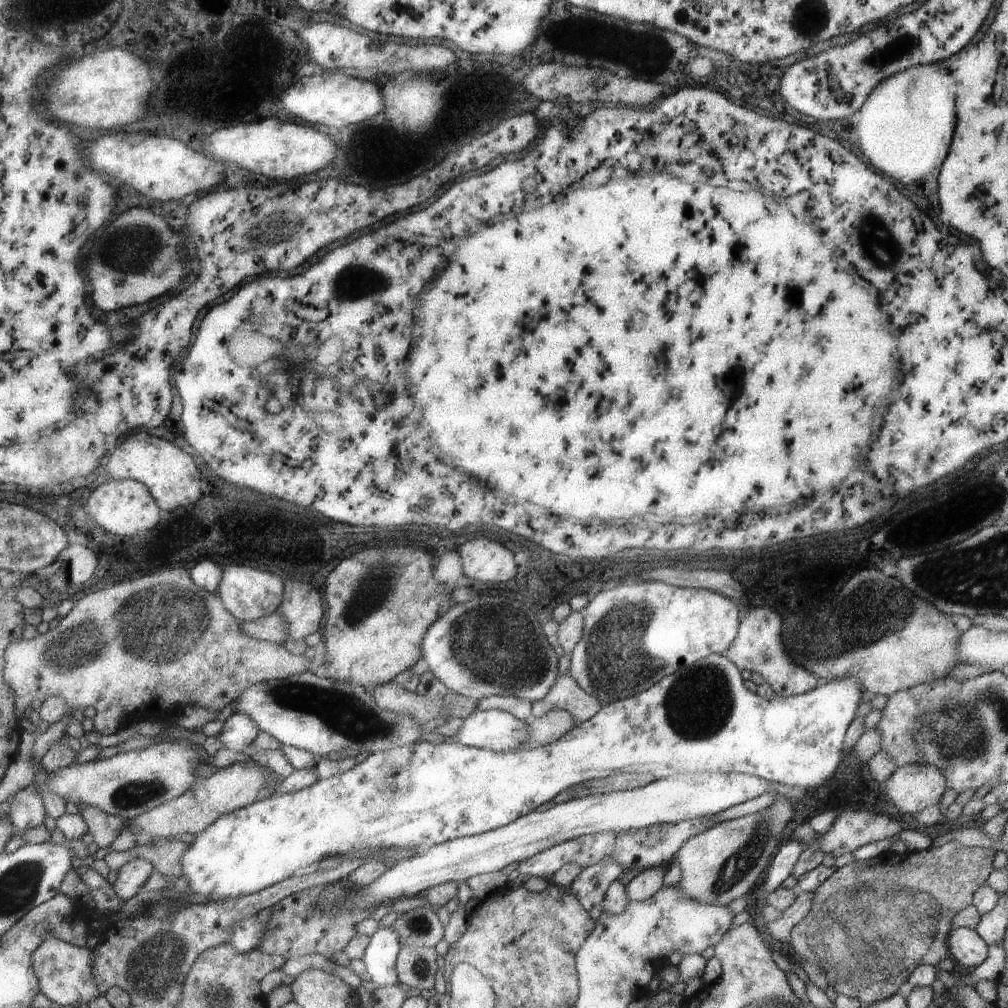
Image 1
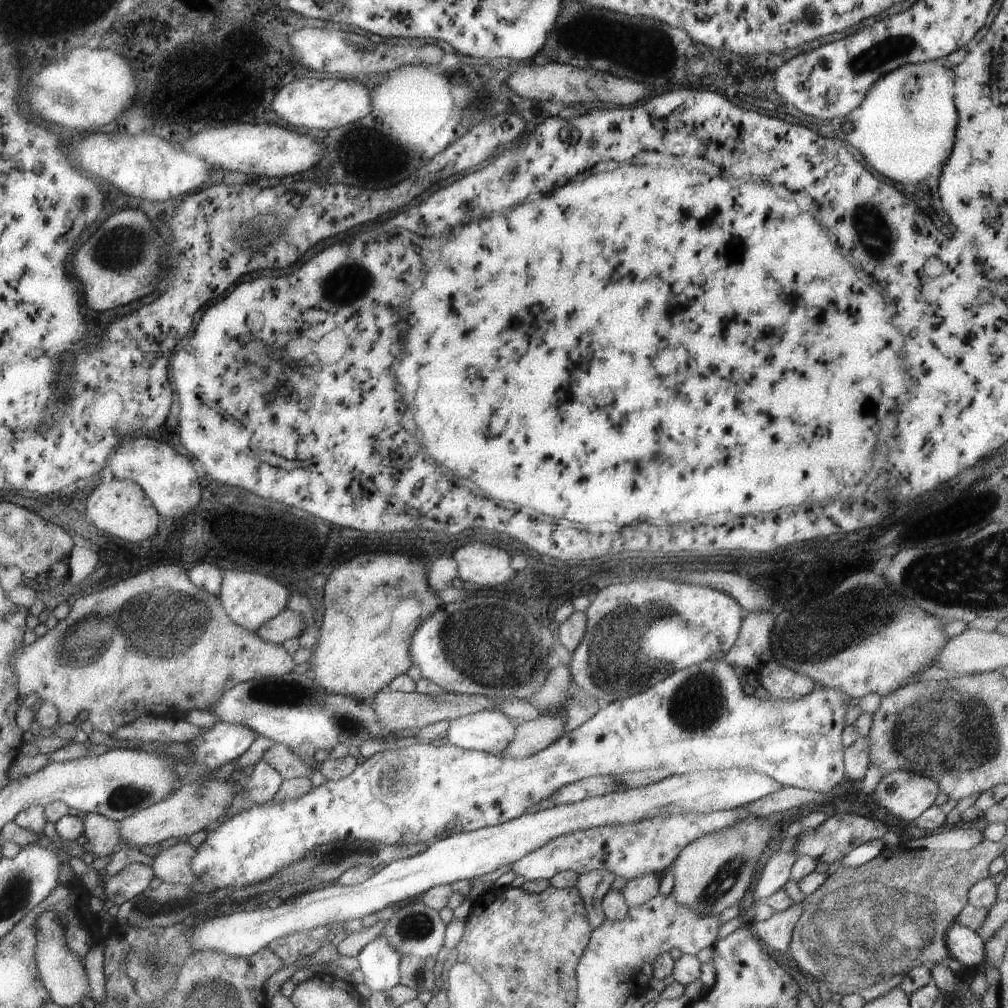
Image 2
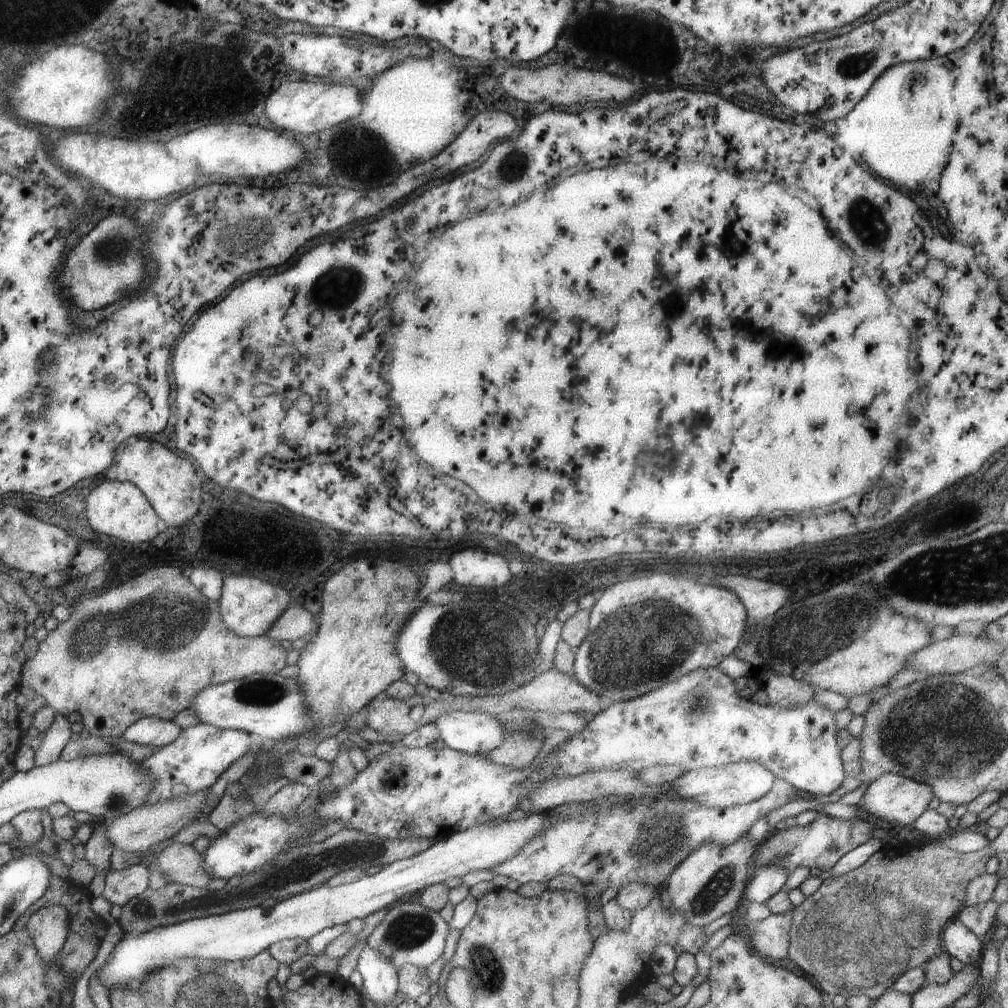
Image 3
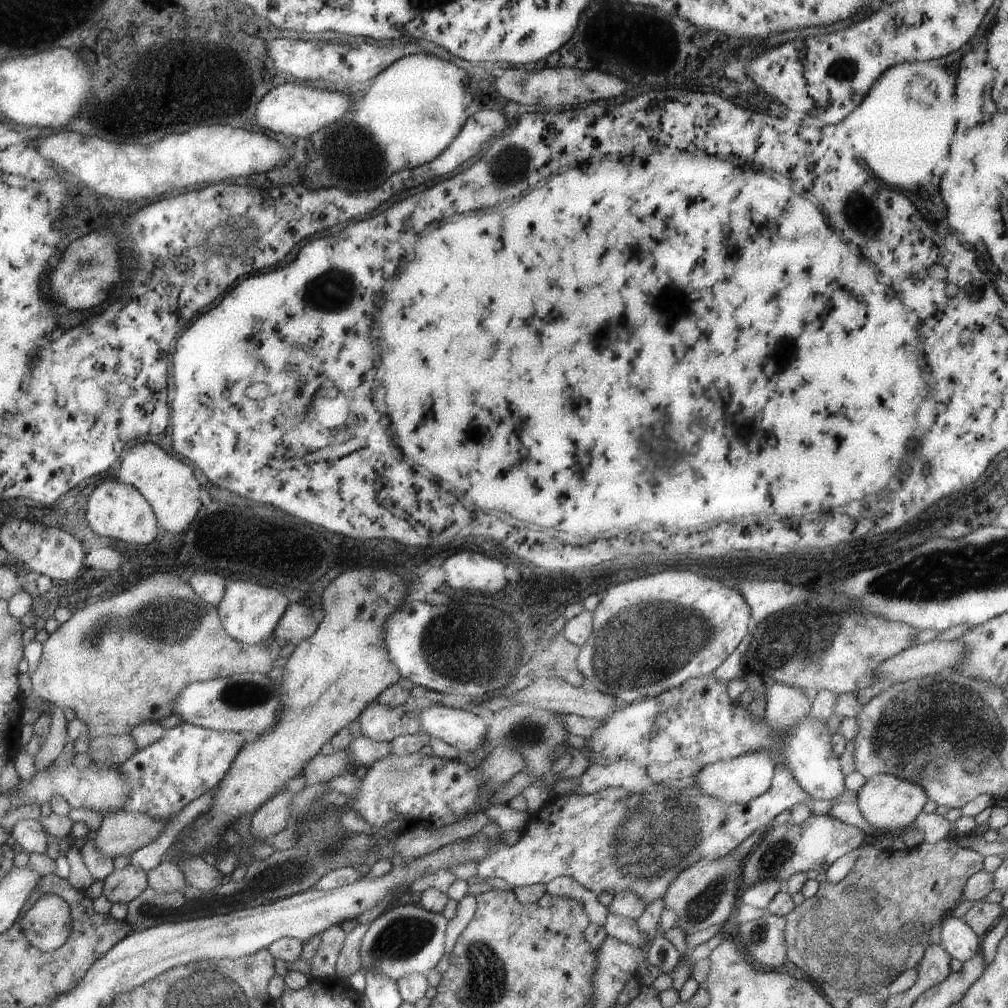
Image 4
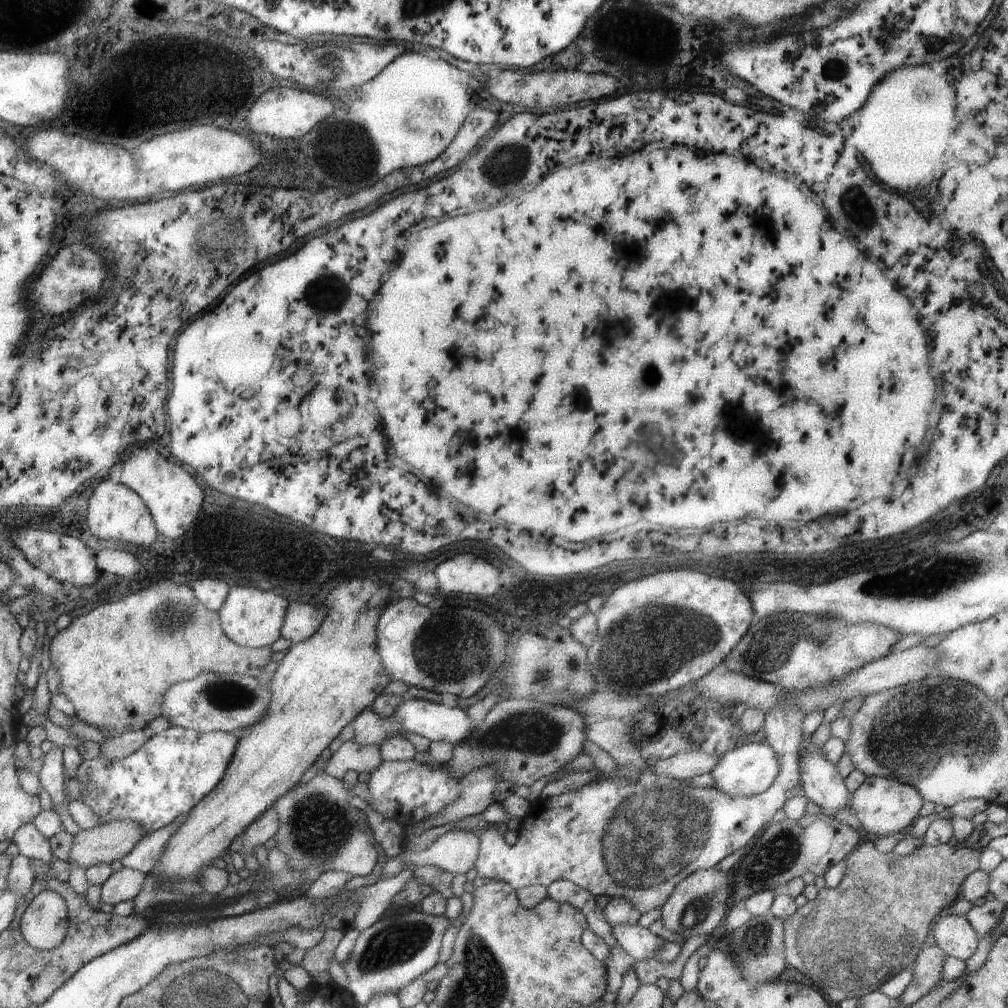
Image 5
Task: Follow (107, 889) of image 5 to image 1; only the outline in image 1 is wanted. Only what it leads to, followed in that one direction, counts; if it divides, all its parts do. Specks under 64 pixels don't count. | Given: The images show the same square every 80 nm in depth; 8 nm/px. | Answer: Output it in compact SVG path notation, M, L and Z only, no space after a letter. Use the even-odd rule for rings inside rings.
M141 857L127 861L118 870L116 880L112 884L113 890L120 899L129 900L137 894L152 870L153 865Z

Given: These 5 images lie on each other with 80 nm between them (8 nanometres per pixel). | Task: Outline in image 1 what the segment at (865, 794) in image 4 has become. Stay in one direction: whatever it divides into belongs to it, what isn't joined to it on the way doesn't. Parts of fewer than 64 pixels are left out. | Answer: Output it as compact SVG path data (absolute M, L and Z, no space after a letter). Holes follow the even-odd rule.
M911 763L901 765L885 779L881 792L887 796L895 808L905 814L913 815L923 808L937 805L941 794L945 792L945 777L937 768L927 763Z

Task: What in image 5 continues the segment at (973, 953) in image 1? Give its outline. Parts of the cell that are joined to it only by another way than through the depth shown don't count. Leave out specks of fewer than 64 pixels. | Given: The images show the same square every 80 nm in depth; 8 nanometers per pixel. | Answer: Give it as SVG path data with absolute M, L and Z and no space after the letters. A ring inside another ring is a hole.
M943 916L931 926L935 944L946 954L964 961L975 952L980 937L964 916Z

